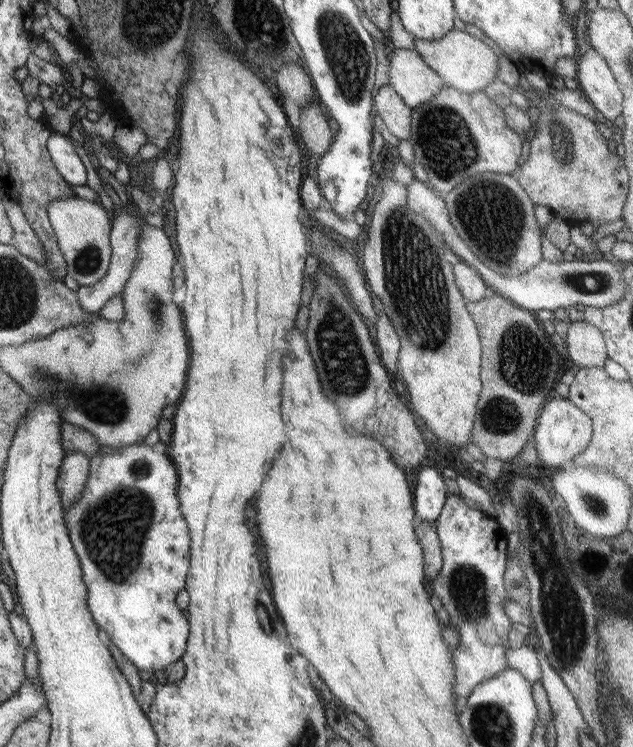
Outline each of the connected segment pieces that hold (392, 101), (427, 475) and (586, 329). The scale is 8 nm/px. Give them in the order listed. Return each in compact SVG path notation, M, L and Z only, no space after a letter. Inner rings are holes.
M384 85L378 90L373 102L374 113L382 117L388 130L399 140L408 140L411 137L412 109L398 96L395 88Z
M424 467L418 472L413 502L417 521L435 522L438 518L448 495L444 480L432 467Z
M588 322L572 323L565 338L569 358L582 367L602 367L607 358L607 348L598 328Z

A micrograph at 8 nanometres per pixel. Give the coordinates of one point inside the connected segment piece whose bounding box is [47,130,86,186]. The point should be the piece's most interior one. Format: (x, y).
(62, 152)

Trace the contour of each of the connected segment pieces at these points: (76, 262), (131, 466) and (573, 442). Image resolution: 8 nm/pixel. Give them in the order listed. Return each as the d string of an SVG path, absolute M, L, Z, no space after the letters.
M62 197L51 200L47 206L51 227L54 229L59 249L65 258L67 274L78 282L78 285L94 285L99 282L109 270L111 264L111 221L112 216L99 202L89 201L80 197Z
M144 442L118 448L116 453L96 454L90 458L91 473L85 486L83 495L65 511L65 521L68 527L68 536L74 545L74 550L80 561L80 568L83 572L83 581L87 586L88 606L93 619L100 631L107 632L111 641L124 653L124 656L134 663L140 671L158 672L164 670L167 666L178 662L183 657L188 637L190 634L190 625L188 619L184 617L183 610L178 608L177 594L185 588L188 571L190 568L190 533L188 525L182 516L180 503L178 502L178 475L174 463L168 458L166 453L155 452Z
M552 400L540 411L534 429L534 442L536 442L537 456L552 468L562 468L570 465L573 458L588 448L593 433L592 419L574 406L570 400Z

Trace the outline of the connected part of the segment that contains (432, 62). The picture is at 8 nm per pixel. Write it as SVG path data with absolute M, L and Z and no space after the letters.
M452 29L446 36L432 41L416 37L415 50L420 54L420 58L445 80L446 86L463 93L484 91L497 77L499 57L484 41L466 31Z

